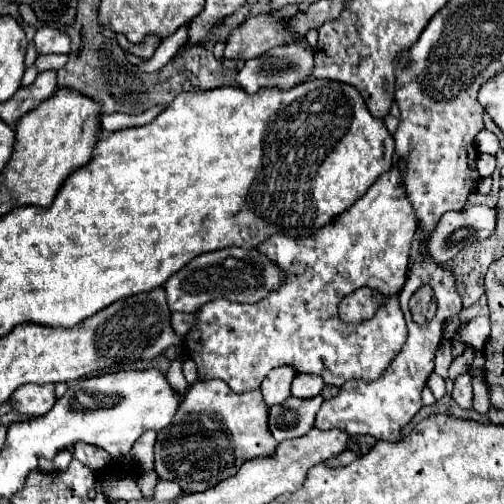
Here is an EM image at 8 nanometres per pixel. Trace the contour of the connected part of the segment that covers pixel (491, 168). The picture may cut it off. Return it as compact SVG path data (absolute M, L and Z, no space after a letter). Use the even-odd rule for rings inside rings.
M482 153L482 155L478 155L476 167L478 167L478 173L480 173L482 177L490 177L490 175L496 171L496 157Z

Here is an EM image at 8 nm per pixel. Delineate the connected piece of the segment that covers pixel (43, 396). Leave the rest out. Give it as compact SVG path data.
M26 385L26 387L20 387L18 391L14 391L14 395L10 397L12 409L26 417L44 415L46 411L50 411L54 401L56 401L54 385L46 385L46 387Z

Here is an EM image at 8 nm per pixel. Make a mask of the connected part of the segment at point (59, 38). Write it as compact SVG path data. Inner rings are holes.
M44 25L36 31L34 43L36 43L36 51L40 55L42 53L68 53L70 51L70 37L62 29L50 27L50 25Z

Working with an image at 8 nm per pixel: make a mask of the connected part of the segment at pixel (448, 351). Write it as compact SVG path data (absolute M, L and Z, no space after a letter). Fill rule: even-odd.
M444 339L444 341L440 343L440 347L438 347L435 354L434 372L442 378L446 378L448 369L450 369L450 365L452 365L452 361L454 361L452 345L450 345L450 341L448 341L448 339Z

